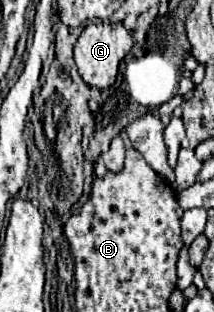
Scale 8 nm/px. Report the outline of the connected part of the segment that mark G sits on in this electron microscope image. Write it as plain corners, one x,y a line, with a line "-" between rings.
111,23
111,25
87,25
75,45
75,63
79,69
81,79
89,87
97,89
107,89
115,83
117,69
121,59
129,53
133,47
133,37
131,33
123,27
123,23

